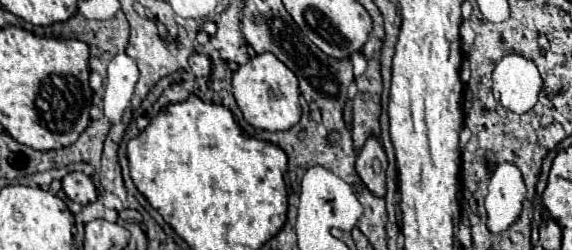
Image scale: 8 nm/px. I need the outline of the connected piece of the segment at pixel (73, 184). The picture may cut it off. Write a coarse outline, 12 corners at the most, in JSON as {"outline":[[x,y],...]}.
{"outline":[[82,172],[62,178],[62,190],[82,206],[96,200],[94,182]]}

